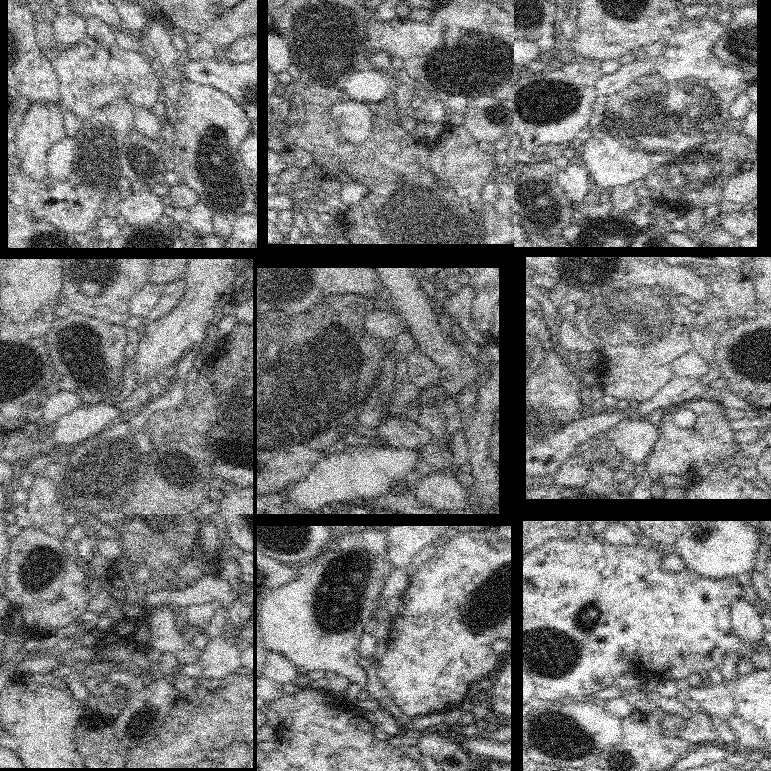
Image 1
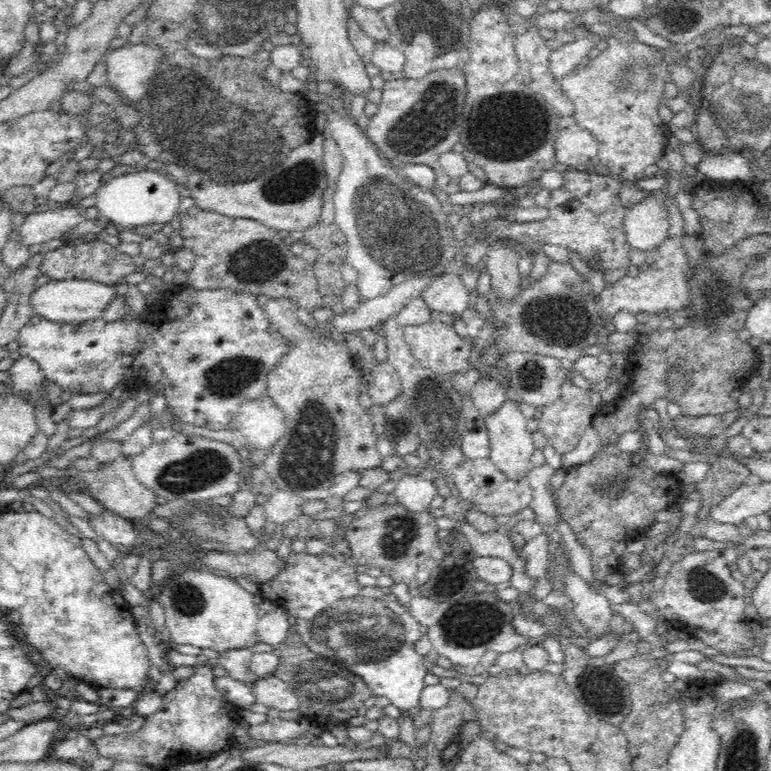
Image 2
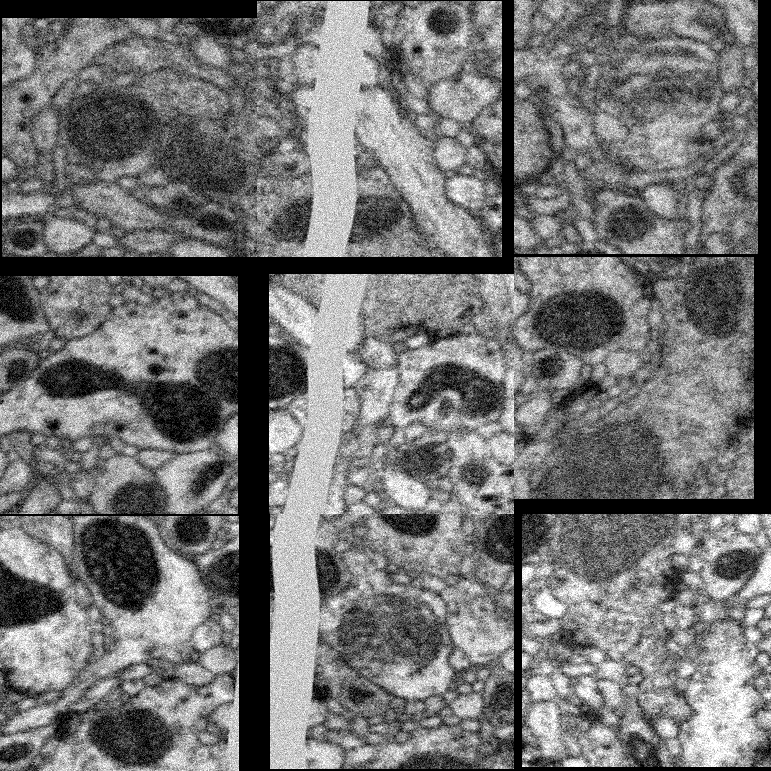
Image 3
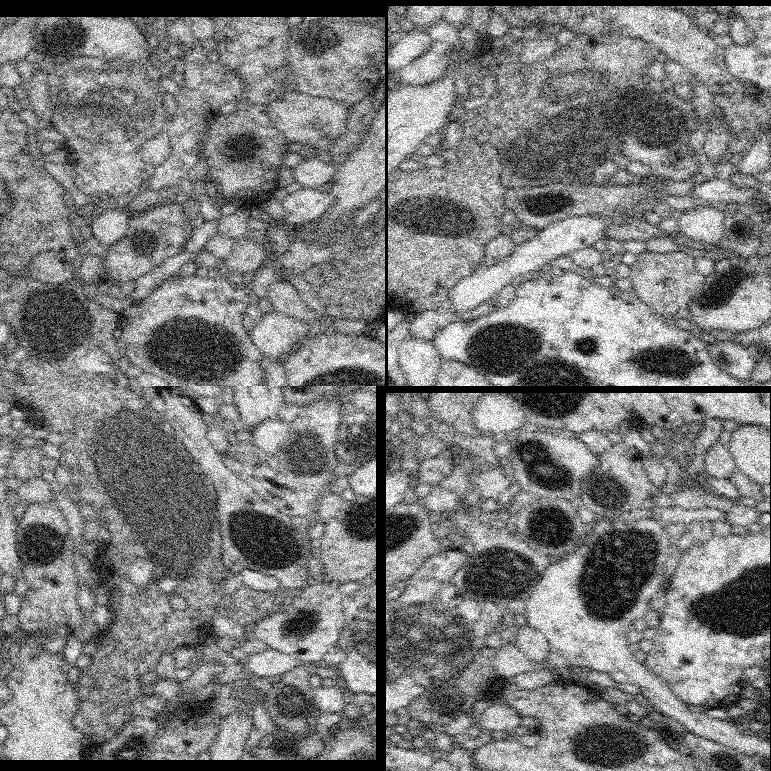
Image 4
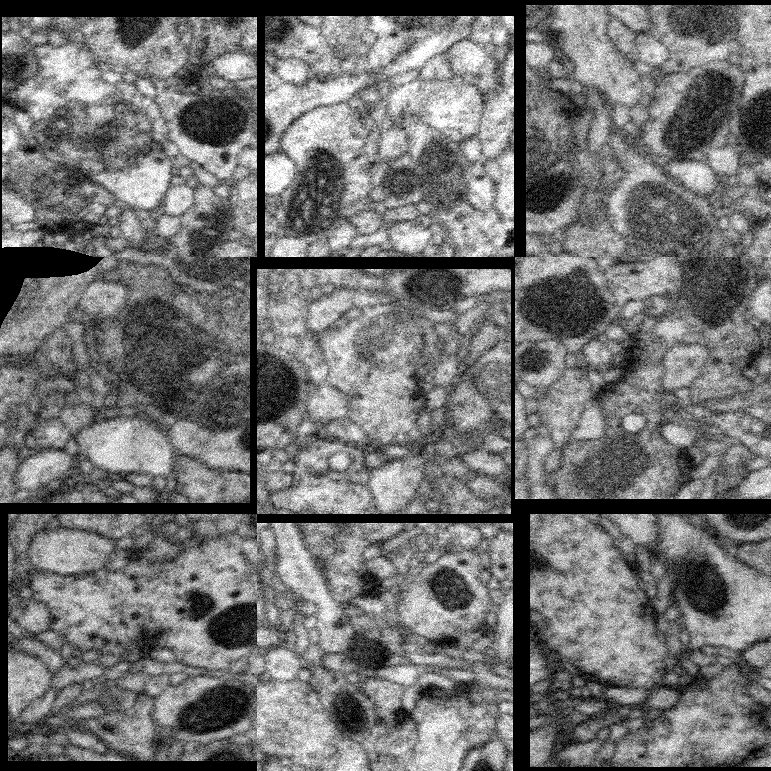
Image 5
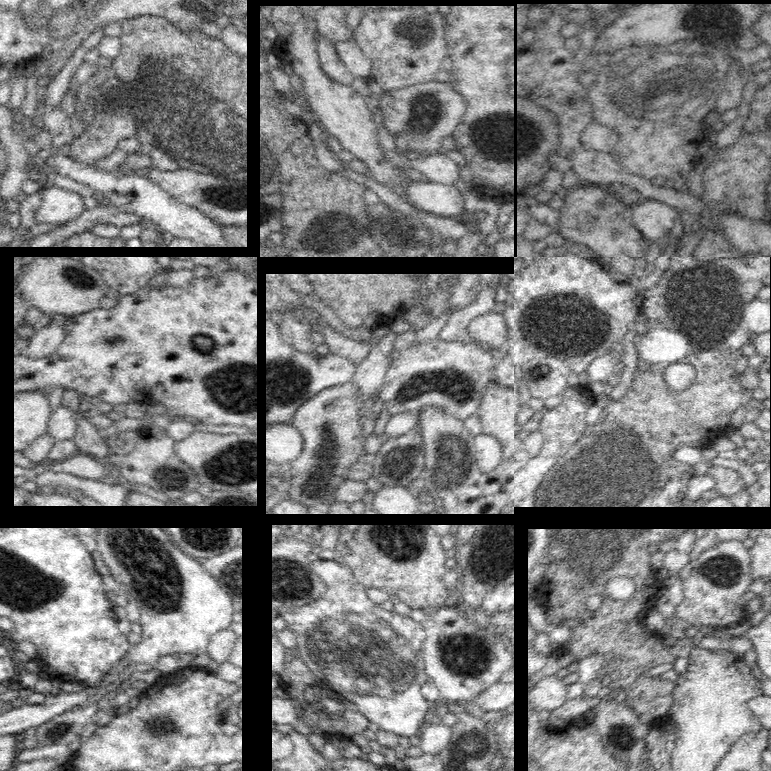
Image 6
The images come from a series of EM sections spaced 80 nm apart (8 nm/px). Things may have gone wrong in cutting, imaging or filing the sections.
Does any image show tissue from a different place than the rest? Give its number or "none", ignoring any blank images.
none

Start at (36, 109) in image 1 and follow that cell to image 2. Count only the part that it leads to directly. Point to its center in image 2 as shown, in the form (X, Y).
(511, 444)

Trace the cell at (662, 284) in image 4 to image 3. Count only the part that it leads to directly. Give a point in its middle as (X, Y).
(78, 302)

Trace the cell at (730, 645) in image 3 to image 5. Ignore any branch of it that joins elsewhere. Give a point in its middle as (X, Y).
(449, 726)

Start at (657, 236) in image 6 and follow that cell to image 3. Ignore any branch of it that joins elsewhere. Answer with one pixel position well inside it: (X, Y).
(662, 201)

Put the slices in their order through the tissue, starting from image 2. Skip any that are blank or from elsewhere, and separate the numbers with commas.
2, 5, 1, 6, 4, 3

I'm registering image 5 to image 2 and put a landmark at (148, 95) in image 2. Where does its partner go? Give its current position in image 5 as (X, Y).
(125, 331)

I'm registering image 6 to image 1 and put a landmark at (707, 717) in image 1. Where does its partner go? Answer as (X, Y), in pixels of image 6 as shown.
(79, 430)

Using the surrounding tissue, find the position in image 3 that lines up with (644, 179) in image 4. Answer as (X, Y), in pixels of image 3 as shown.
(115, 188)

